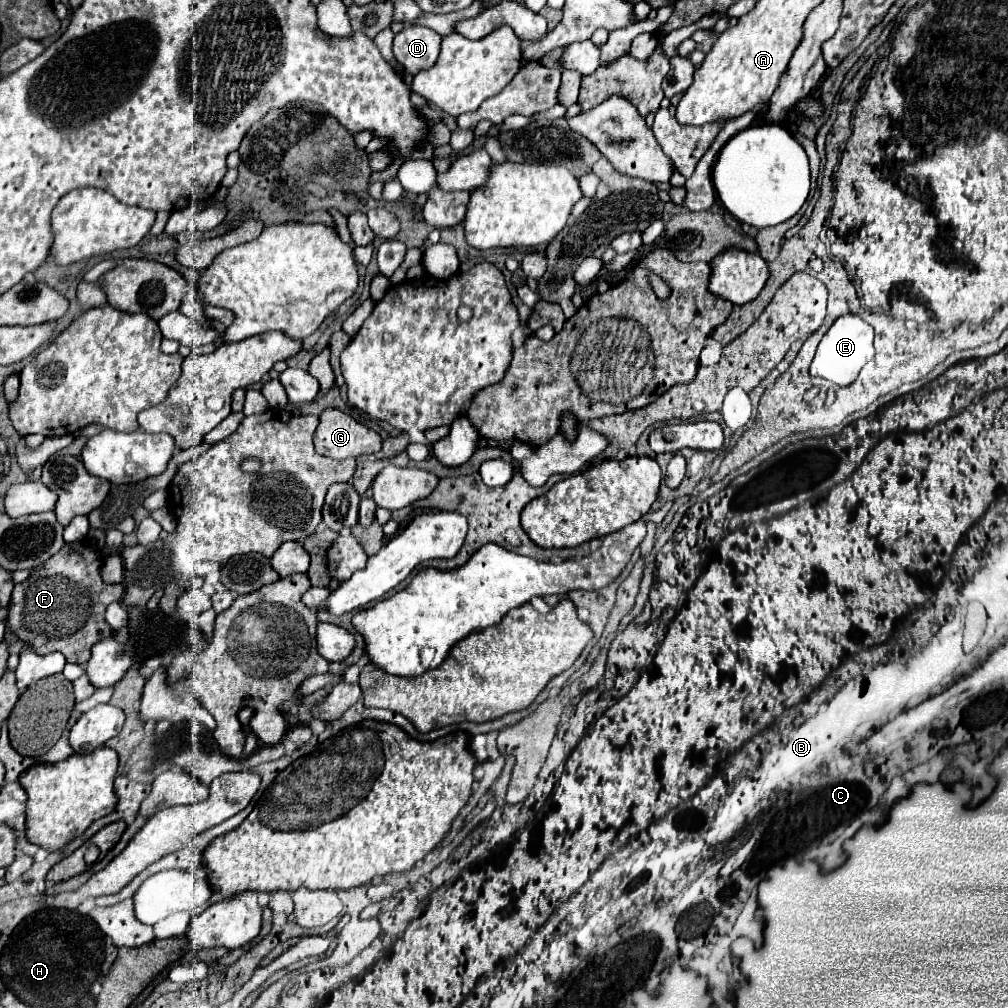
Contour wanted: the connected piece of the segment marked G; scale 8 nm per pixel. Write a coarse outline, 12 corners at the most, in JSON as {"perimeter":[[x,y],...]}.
{"perimeter":[[336,408],[320,414],[314,446],[342,460],[376,454],[382,438]]}

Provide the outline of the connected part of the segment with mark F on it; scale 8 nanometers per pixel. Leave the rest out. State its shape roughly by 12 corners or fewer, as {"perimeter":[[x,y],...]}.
{"perimeter":[[88,542],[14,586],[8,626],[86,664],[122,584]]}

